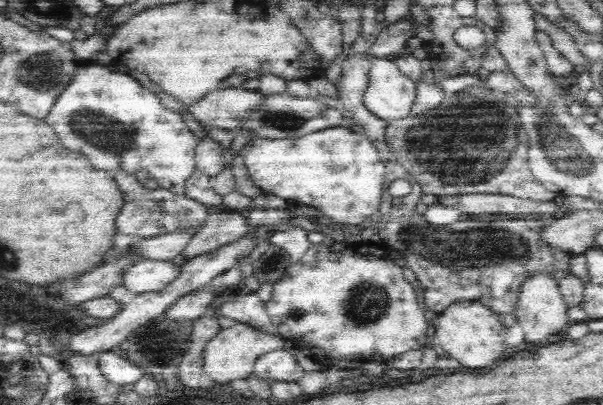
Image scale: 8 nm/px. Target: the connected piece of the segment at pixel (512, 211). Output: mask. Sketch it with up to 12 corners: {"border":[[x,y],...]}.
{"border":[[500,193],[436,195],[462,215],[552,217],[560,207]]}

